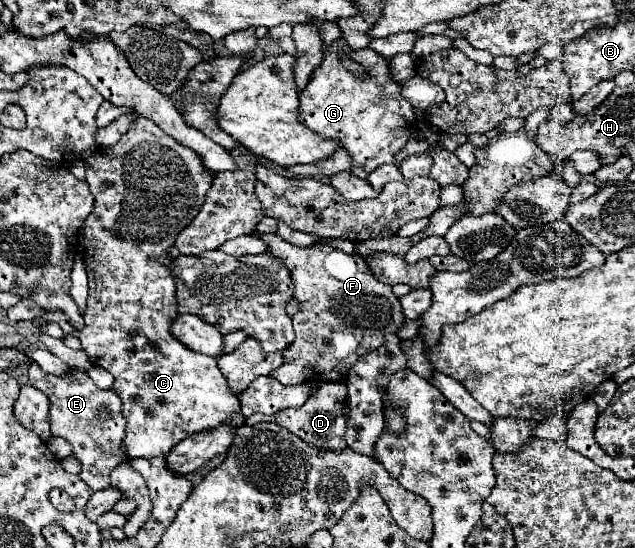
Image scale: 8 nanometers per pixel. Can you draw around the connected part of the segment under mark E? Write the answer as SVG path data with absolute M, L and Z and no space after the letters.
M36 362L28 368L30 386L44 392L52 404L50 426L52 434L68 440L74 448L74 456L82 462L80 478L92 486L92 490L104 490L110 486L110 472L126 460L122 440L126 436L126 418L122 416L122 400L114 390L100 390L92 378L82 370L70 370L62 376L46 374Z

